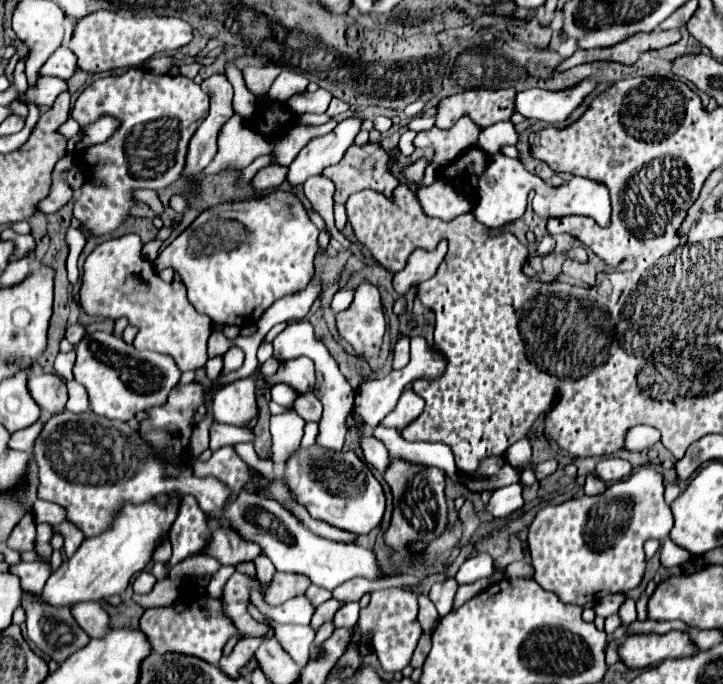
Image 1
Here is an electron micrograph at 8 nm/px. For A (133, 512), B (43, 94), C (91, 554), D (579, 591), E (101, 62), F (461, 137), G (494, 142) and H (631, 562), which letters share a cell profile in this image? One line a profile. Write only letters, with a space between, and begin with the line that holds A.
A C
B
D H
E
F
G

